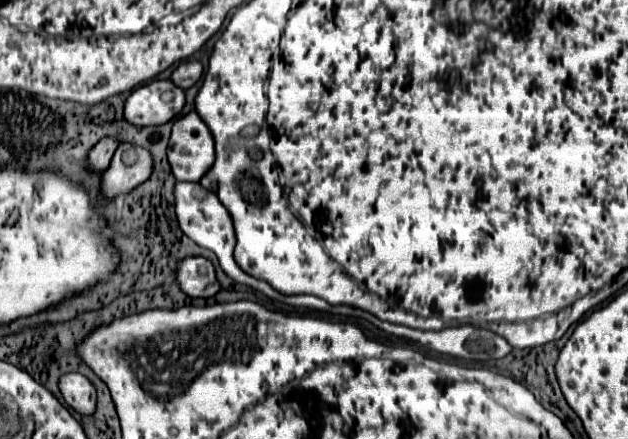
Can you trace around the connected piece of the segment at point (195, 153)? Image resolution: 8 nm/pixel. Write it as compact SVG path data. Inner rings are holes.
M195 111L173 123L167 159L177 181L199 181L213 165L213 135Z

